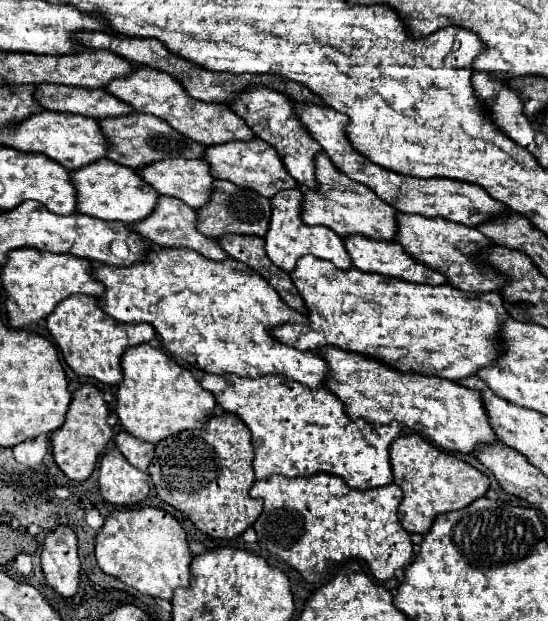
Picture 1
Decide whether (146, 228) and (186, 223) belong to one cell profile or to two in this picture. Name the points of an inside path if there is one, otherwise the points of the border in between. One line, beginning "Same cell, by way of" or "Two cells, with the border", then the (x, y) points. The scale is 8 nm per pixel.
Same cell, by way of (180, 220)

